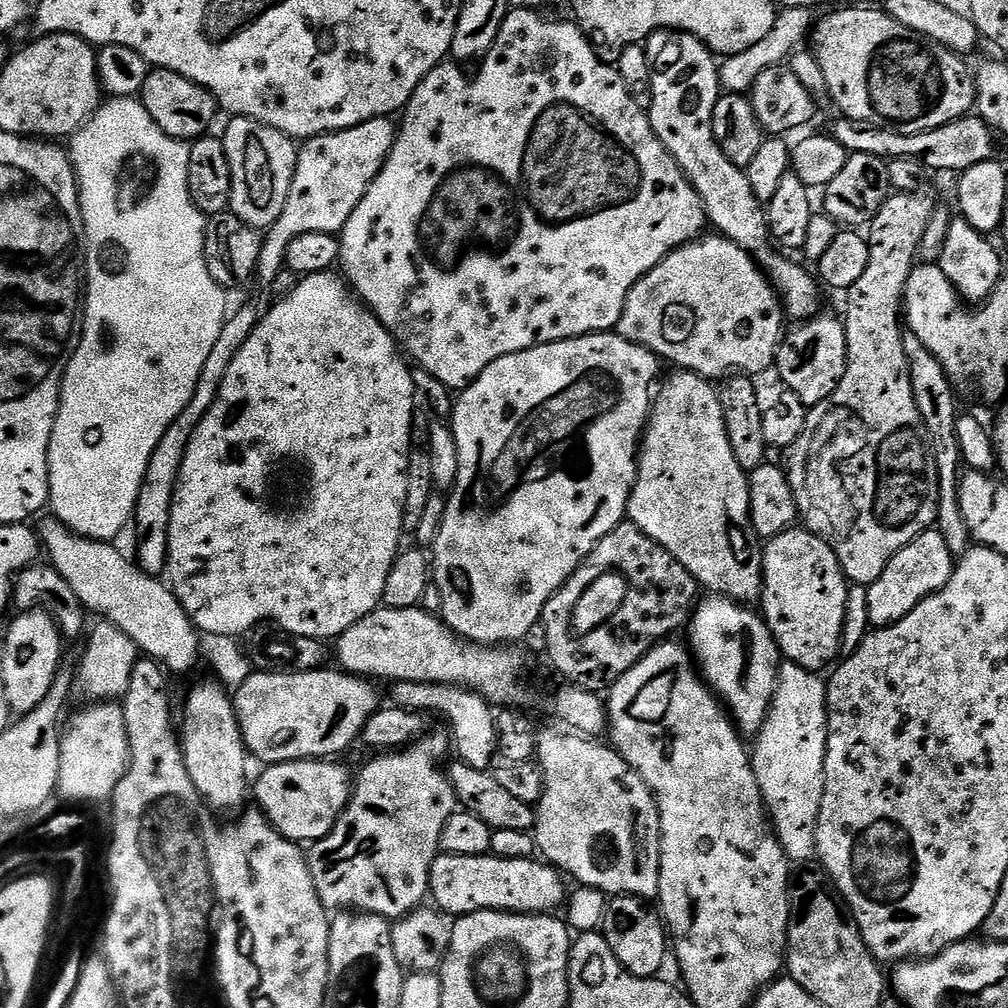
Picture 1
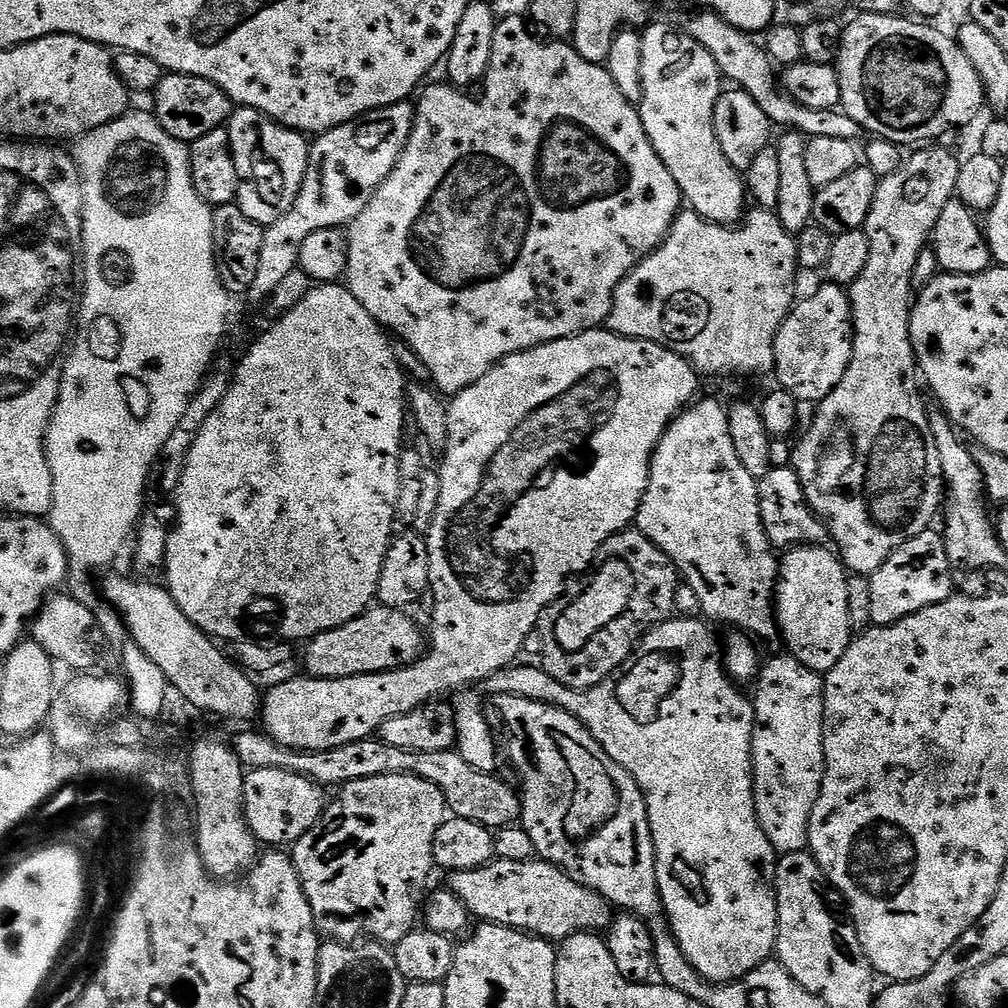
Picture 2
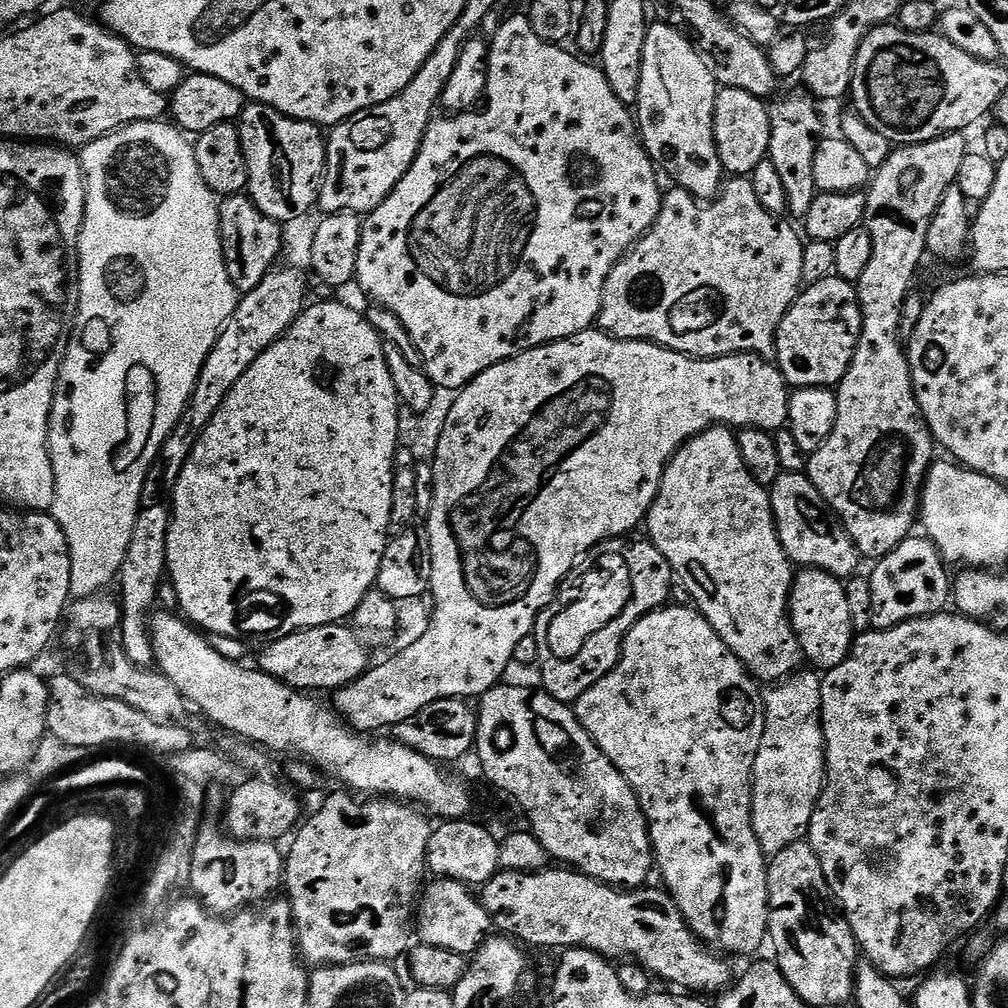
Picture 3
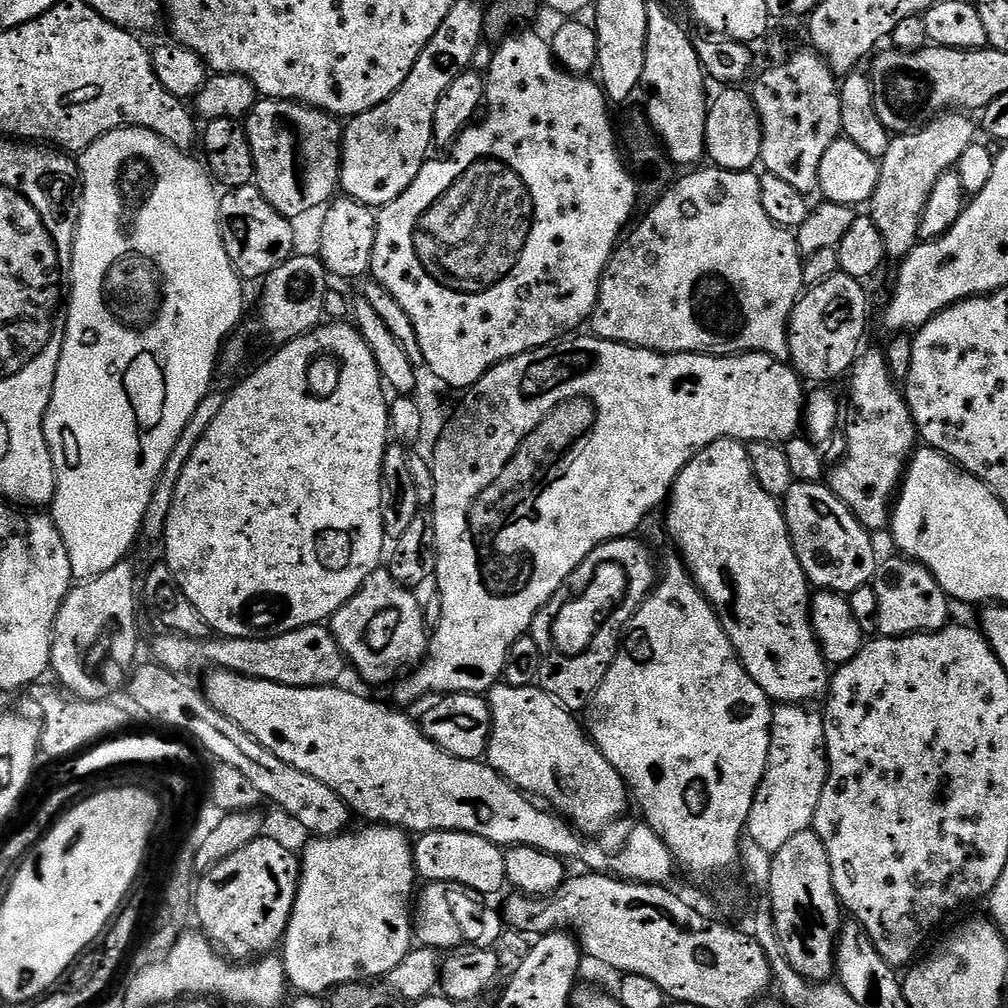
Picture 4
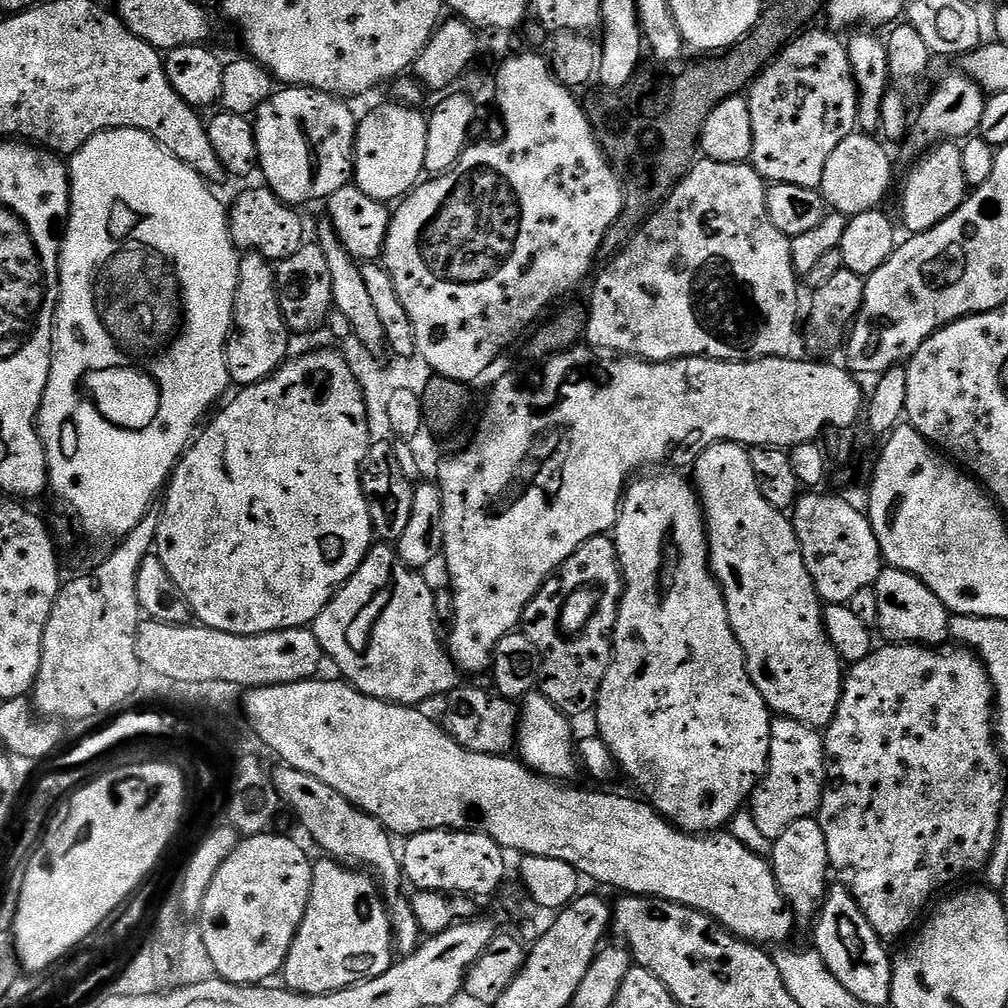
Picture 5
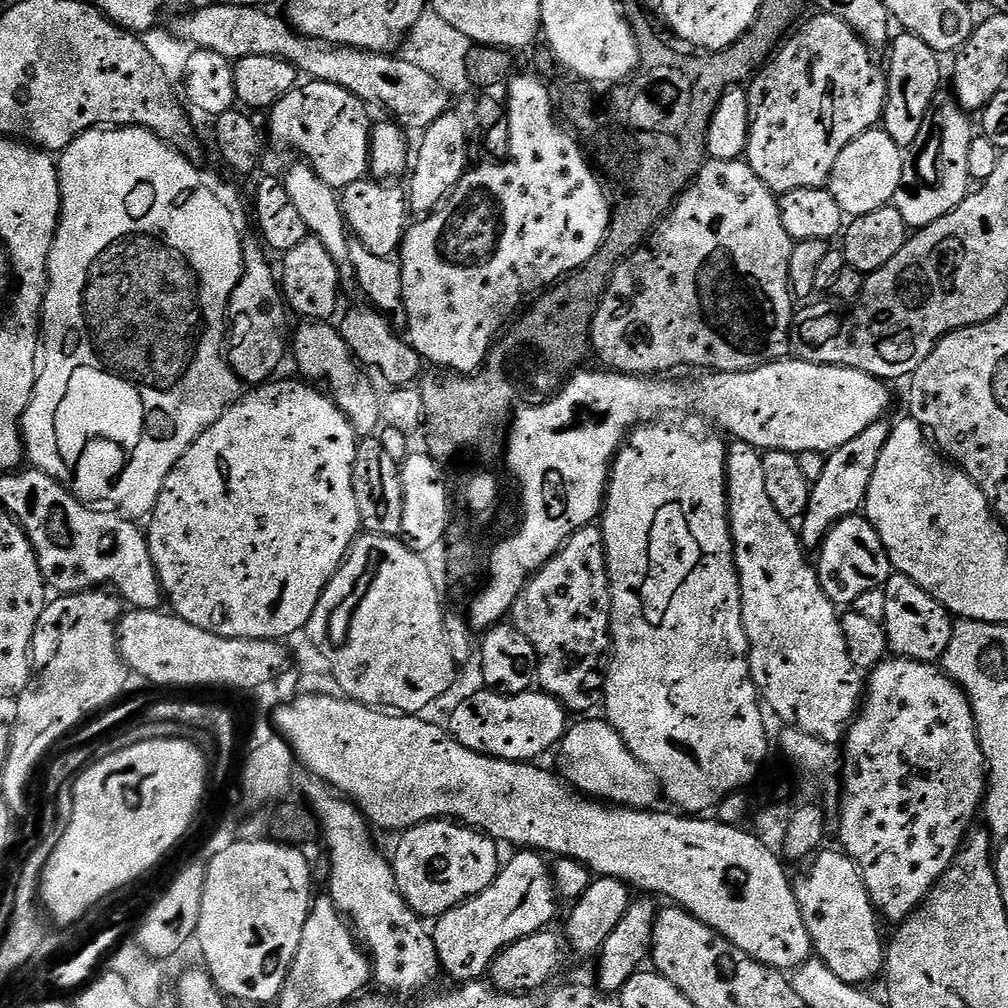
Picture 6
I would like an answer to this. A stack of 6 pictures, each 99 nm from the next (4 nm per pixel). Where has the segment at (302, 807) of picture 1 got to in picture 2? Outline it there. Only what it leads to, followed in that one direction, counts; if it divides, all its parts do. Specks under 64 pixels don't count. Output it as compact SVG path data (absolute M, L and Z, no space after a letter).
M253 768L244 778L244 817L248 819L248 828L261 845L291 846L323 816L326 807L324 792L321 785L293 772Z

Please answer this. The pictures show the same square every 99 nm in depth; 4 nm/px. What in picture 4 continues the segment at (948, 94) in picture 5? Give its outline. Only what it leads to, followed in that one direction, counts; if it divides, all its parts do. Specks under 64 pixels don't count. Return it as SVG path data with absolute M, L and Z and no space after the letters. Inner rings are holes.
M949 110L934 117L917 132L893 135L890 150L878 162L880 177L870 201L870 215L878 234L882 234L884 251L889 257L903 258L920 240L920 216L934 190L934 182L955 169L966 146L977 139L978 128L973 117L960 110ZM973 124L973 125L972 125ZM977 132L977 136L976 136ZM872 208L872 209L871 209Z

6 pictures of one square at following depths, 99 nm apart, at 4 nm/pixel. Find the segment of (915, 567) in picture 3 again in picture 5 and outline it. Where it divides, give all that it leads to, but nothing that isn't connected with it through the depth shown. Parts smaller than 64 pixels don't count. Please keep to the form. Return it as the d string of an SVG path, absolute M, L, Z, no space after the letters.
M888 566L881 571L874 587L878 598L876 628L879 635L881 632L885 636L885 641L893 644L940 646L949 639L948 607L914 574Z

